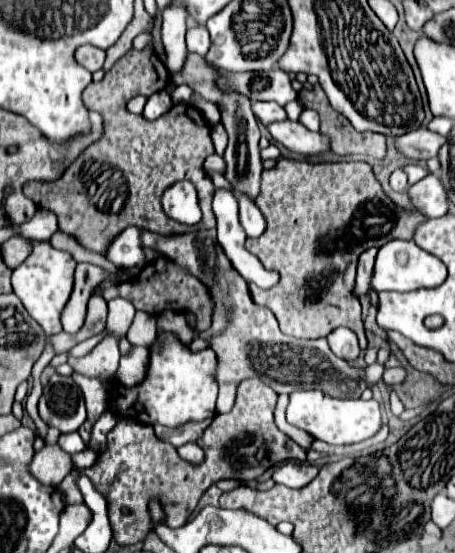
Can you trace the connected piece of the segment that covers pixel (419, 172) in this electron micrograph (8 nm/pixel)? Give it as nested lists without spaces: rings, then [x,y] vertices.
[[[408,164],[408,166],[404,166],[404,172],[408,174],[410,186],[416,184],[420,178],[424,178],[428,174],[428,170],[424,168],[424,164]]]

